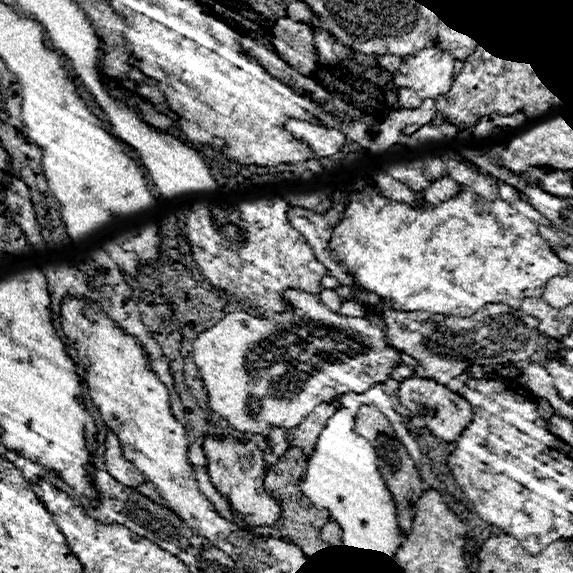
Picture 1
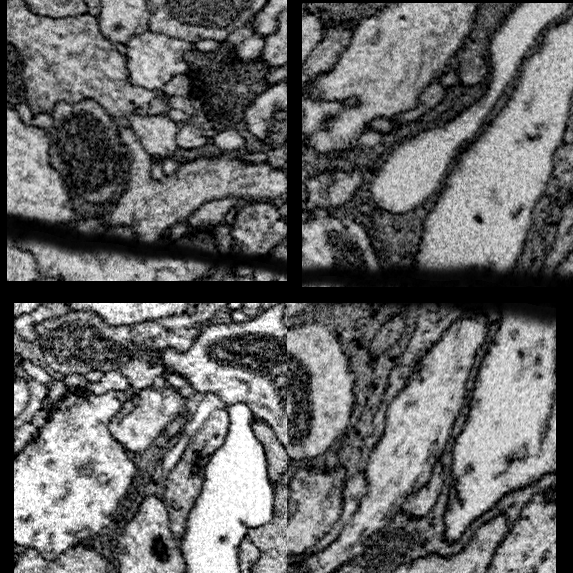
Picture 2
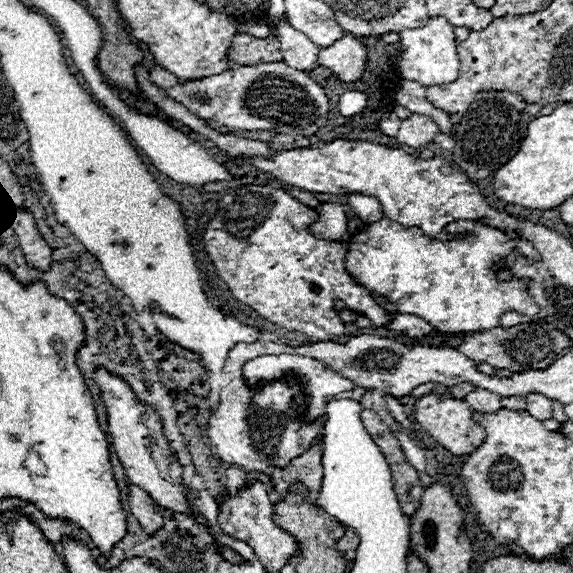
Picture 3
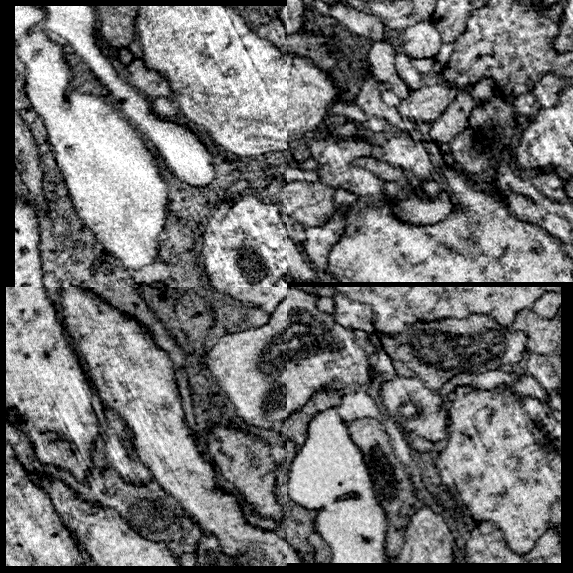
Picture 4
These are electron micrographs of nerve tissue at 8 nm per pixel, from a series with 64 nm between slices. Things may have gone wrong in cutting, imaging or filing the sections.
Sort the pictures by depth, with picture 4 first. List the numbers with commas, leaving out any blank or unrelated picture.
4, 1, 2, 3

